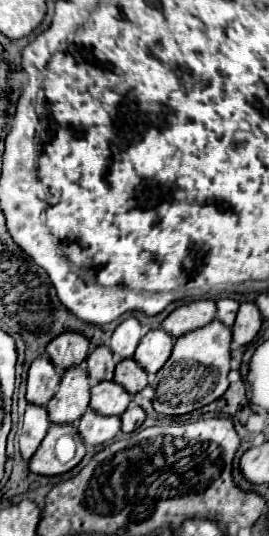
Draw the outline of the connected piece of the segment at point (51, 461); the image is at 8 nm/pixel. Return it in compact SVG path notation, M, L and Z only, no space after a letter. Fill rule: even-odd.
M51 424L47 436L43 438L43 442L39 446L39 450L33 454L33 458L29 462L29 468L35 474L55 476L55 474L63 474L63 472L71 470L73 466L77 466L83 456L85 456L85 444L83 444L83 438L79 438L79 432L75 430L75 426L55 426L55 424ZM63 434L73 434L75 442L77 442L75 456L69 462L65 462L65 464L59 462L59 458L55 456L55 442Z

